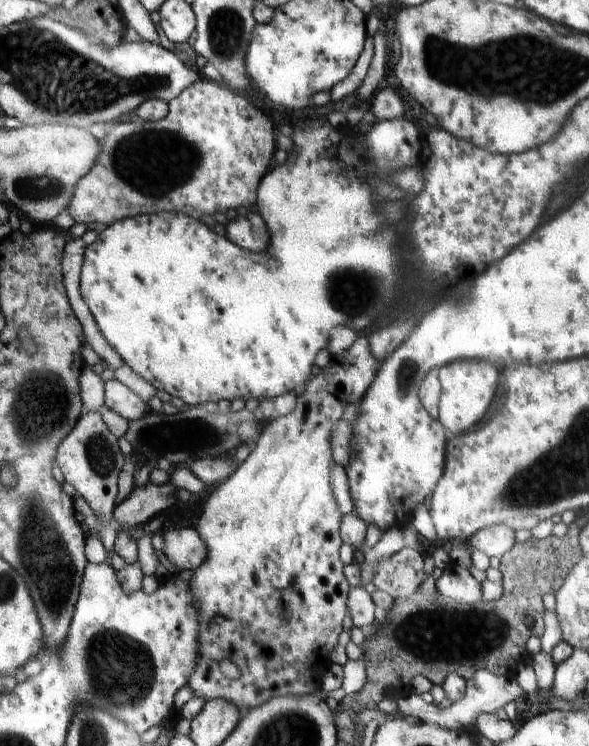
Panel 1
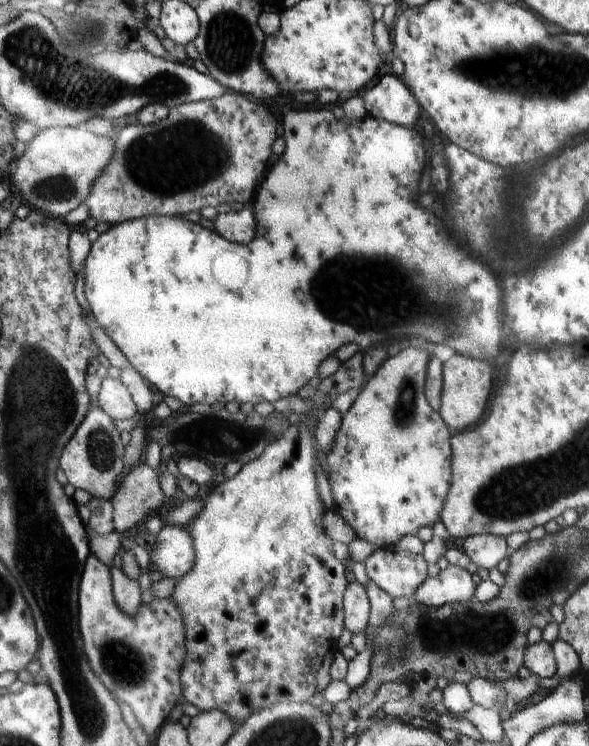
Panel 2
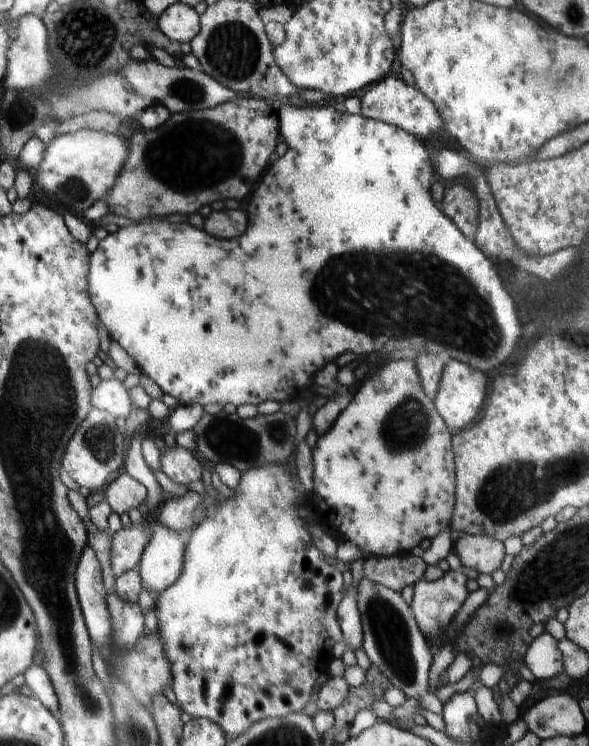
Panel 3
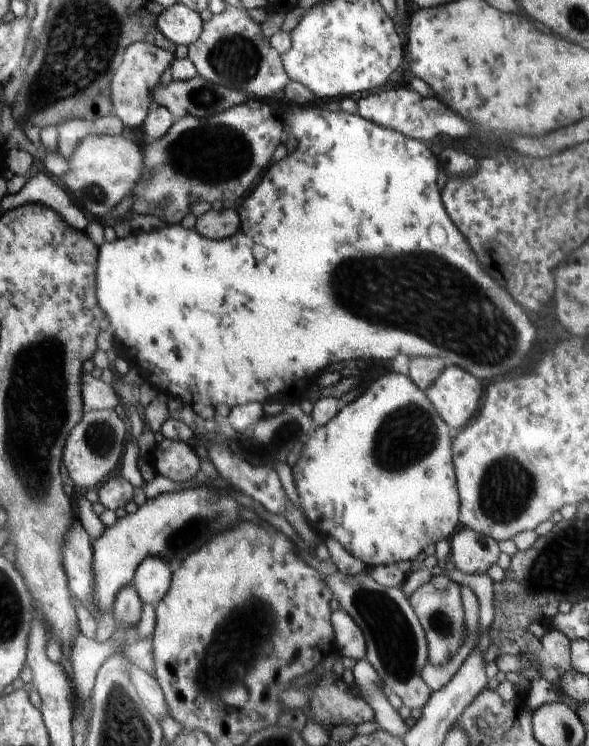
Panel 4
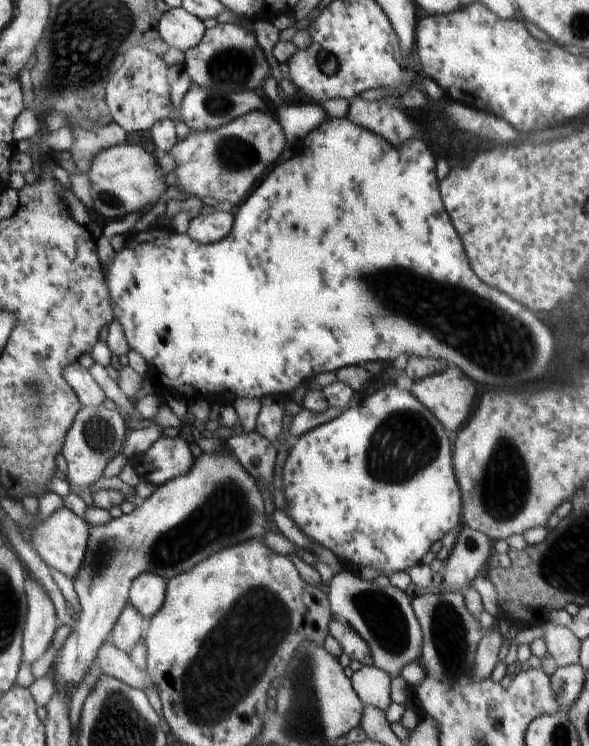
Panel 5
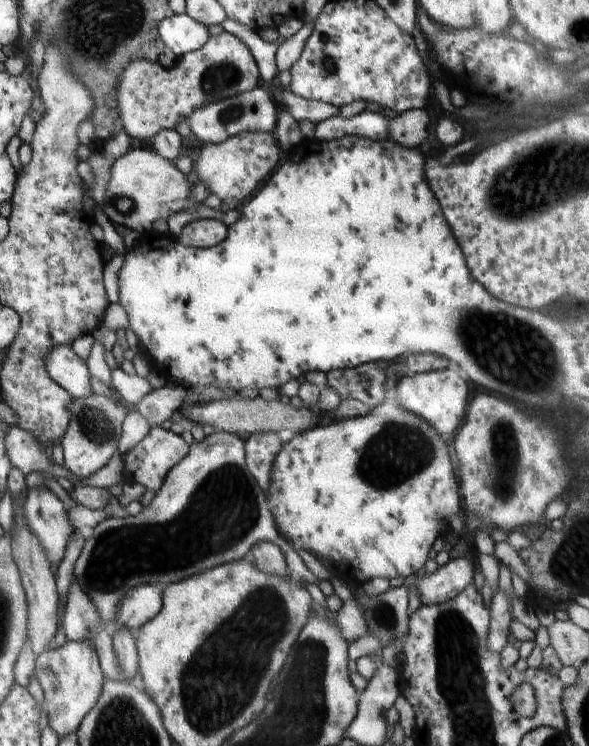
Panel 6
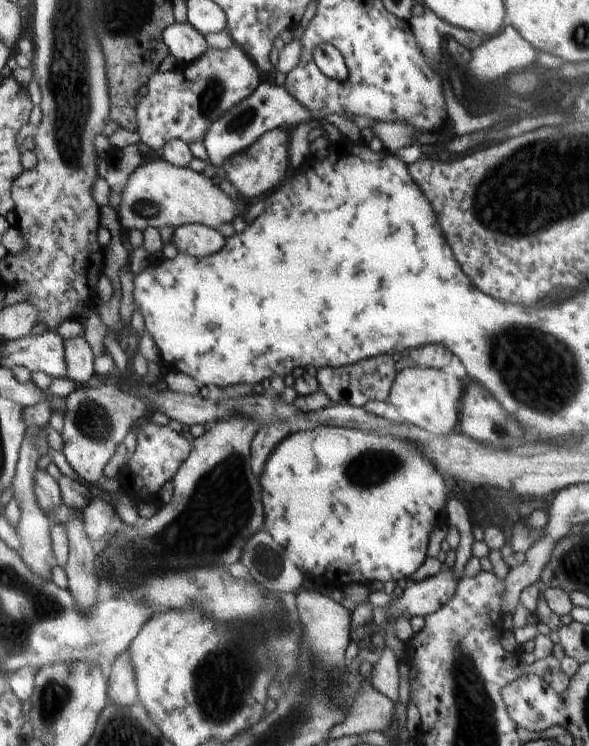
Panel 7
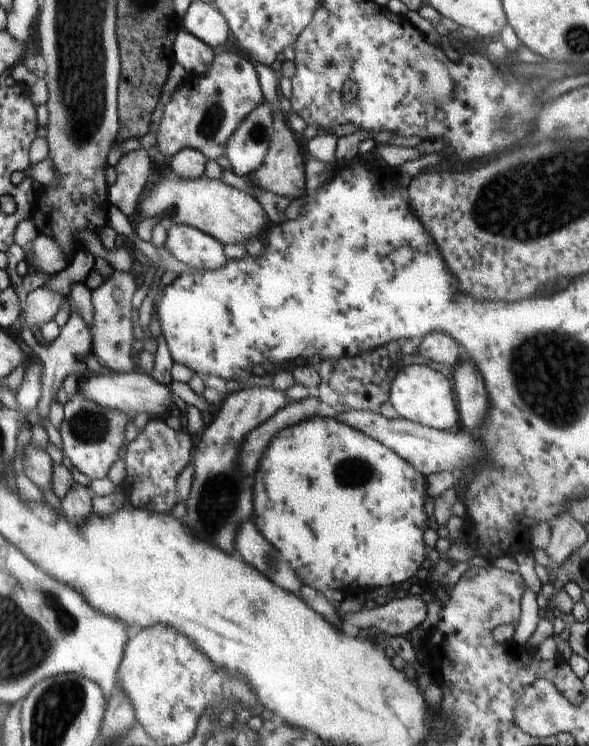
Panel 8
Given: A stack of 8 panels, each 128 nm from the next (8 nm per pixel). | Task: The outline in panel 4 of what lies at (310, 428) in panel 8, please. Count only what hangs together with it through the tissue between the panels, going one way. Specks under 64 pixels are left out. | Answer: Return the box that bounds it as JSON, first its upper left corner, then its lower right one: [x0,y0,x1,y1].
[292,374,458,566]

